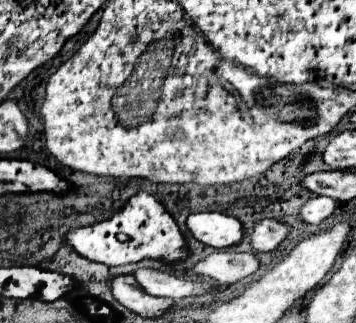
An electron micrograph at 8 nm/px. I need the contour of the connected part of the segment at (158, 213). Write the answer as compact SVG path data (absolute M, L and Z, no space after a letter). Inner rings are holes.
M147 192L135 194L123 206L123 210L111 216L109 220L97 222L87 228L71 230L67 234L67 244L71 244L81 256L87 256L89 260L107 266L121 266L141 260L161 260L173 264L173 262L183 262L189 256L189 246L179 226L175 224L171 214Z

